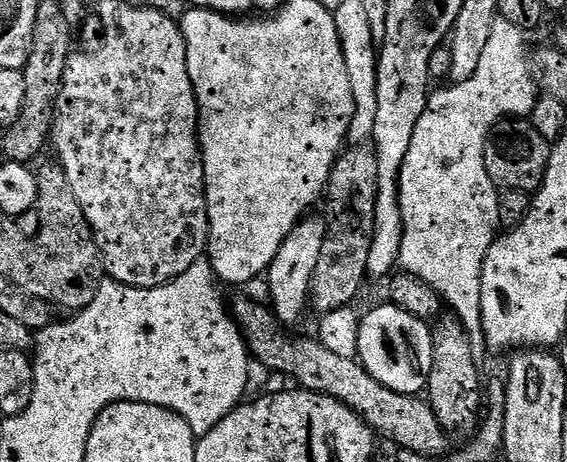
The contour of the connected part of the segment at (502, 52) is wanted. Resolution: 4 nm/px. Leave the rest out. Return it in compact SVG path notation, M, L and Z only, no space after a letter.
M497 18L479 61L479 69L475 69L473 76L430 94L427 109L423 117L419 117L419 125L415 125L415 137L411 137L411 149L407 151L407 161L403 161L399 177L399 209L403 213L400 270L427 281L431 289L441 294L448 310L456 315L469 335L473 360L480 368L484 368L491 358L483 333L483 261L499 234L497 222L501 219L501 203L497 200L499 188L487 173L485 146L498 123L514 117L532 116L537 104L539 92L529 68L531 51L525 48L525 39L526 32L520 31L511 21Z

